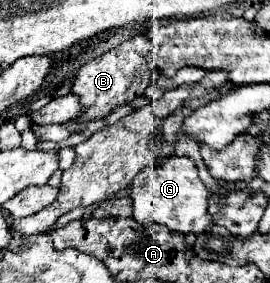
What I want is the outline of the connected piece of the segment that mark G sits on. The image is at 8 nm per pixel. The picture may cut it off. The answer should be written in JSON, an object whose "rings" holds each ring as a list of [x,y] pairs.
{"rings":[[[174,155],[162,167],[144,167],[134,177],[130,197],[134,201],[134,219],[142,225],[162,223],[170,231],[178,231],[182,235],[198,235],[214,227],[214,221],[210,221],[208,213],[208,189],[200,181],[198,169],[188,157]]]}

